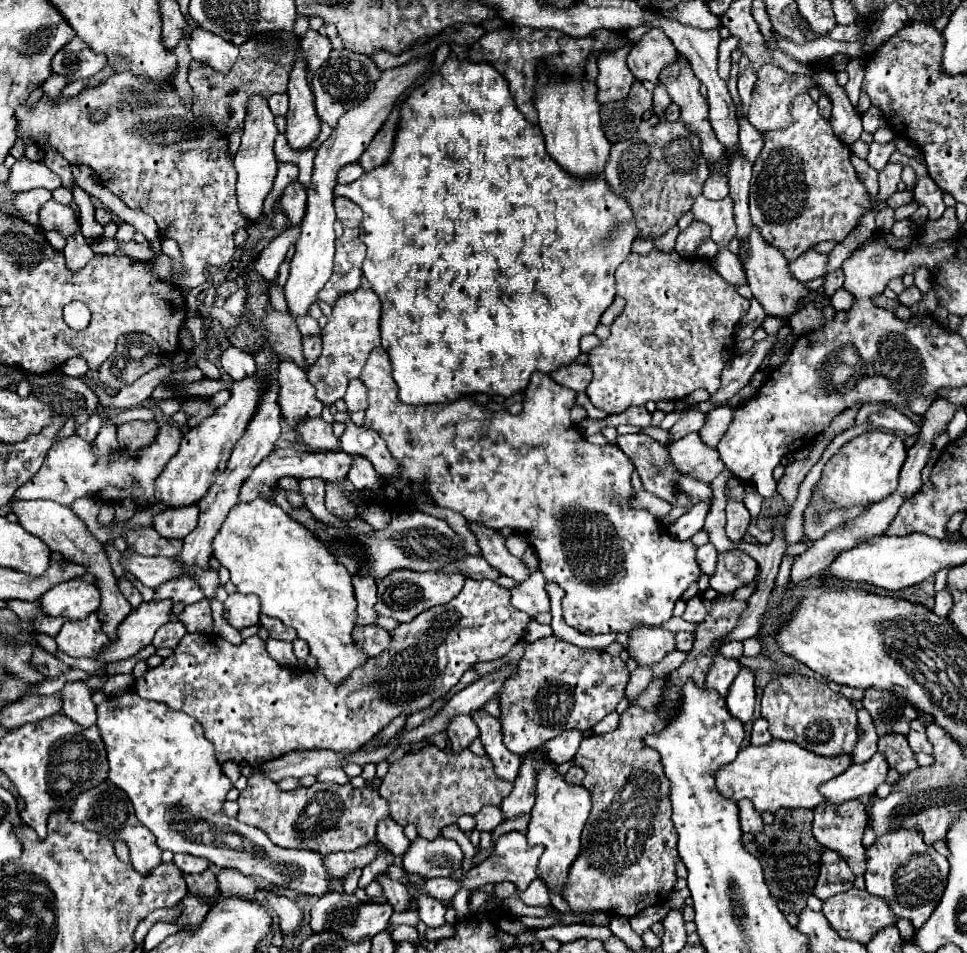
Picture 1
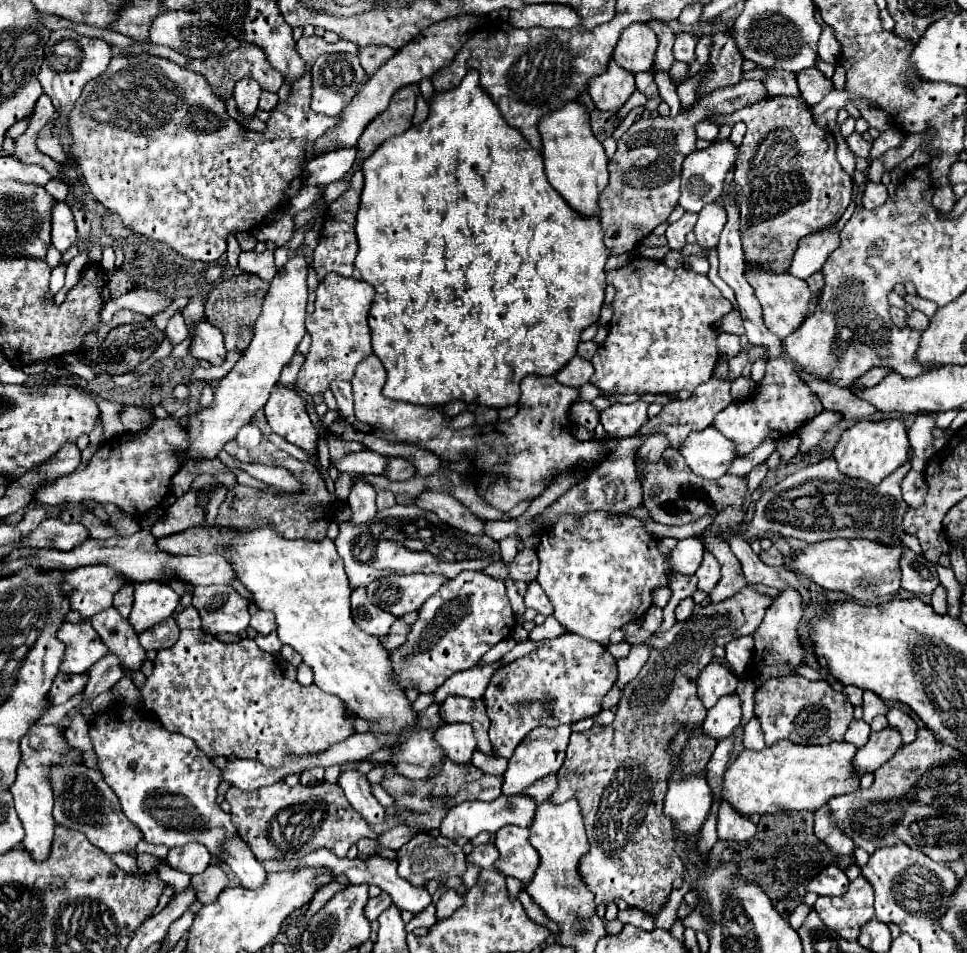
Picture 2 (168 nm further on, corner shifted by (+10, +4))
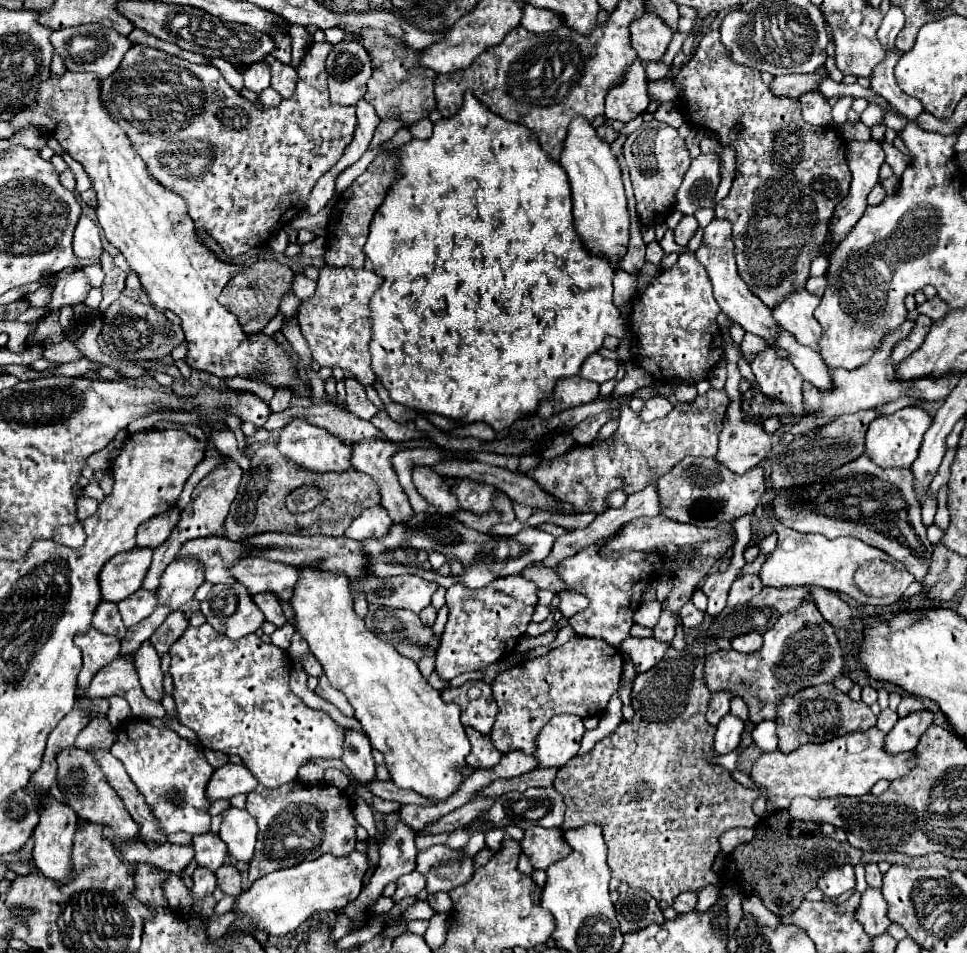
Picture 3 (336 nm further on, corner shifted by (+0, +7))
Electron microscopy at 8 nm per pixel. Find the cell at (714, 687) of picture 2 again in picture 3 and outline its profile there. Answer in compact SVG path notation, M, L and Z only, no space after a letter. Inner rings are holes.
M719 691L719 693L713 693L711 695L711 701L709 701L709 711L707 711L707 721L711 725L717 725L719 719L723 715L729 713L729 705L731 705L731 699L735 695L731 695L731 691Z

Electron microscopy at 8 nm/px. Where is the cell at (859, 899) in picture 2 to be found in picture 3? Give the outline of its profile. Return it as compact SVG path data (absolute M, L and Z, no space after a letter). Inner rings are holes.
M865 865L865 871L867 871L867 883L871 885L871 887L883 887L881 885L881 871L877 869L877 865Z

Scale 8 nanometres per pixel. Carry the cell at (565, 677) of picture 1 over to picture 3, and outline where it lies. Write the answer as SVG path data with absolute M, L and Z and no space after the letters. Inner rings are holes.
M575 635L565 645L551 649L549 653L545 653L541 657L533 657L523 663L517 663L509 671L503 671L493 683L493 699L499 705L497 721L491 731L493 745L501 753L523 751L525 755L531 755L531 751L535 751L535 737L539 735L539 729L553 715L559 715L559 713L573 713L579 717L601 715L605 711L611 695L619 687L621 673L623 673L623 655L619 649L603 643L603 639L591 639L591 637L579 637L579 635Z

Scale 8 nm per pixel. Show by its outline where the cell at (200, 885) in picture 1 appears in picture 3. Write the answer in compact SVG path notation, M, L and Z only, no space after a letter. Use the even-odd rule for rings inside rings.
M223 865L215 871L217 877L217 887L225 893L225 895L233 895L237 897L241 893L241 875L233 865Z

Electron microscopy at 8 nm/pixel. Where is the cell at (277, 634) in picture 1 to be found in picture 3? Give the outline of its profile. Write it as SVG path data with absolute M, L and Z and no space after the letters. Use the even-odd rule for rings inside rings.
M257 593L257 595L253 595L253 601L263 611L265 619L269 623L273 623L275 627L283 627L287 623L287 617L283 615L283 609L281 609L279 601L275 599L275 595L271 595L271 593Z

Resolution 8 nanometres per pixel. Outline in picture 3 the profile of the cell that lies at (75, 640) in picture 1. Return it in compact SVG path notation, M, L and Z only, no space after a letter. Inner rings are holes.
M93 627L89 631L85 631L83 635L77 635L75 645L83 653L83 667L81 667L79 679L77 679L81 687L87 687L91 677L119 655L119 647L121 647L117 637L105 635Z

